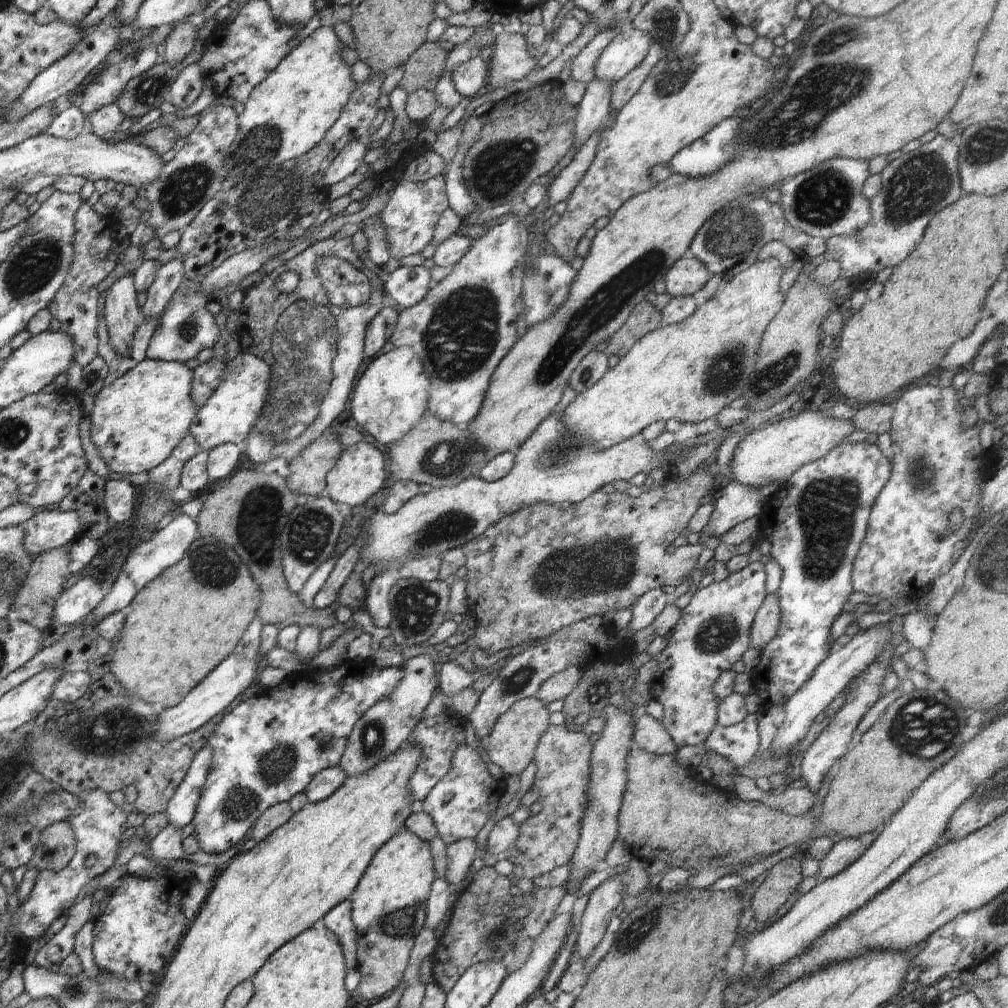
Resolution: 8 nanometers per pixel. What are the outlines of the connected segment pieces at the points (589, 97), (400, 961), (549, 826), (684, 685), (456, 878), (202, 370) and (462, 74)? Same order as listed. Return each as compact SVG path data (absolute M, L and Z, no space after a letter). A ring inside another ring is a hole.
M596 76L586 84L585 93L577 106L578 113L574 120L574 142L572 142L574 148L582 148L590 135L608 123L612 84L614 82L608 82Z
M410 831L396 833L372 857L367 871L349 896L353 904L351 919L357 932L357 971L361 974L357 989L362 998L376 1000L401 984L415 938L424 928L425 906L436 878L429 844Z
M550 725L540 738L535 750L536 774L532 788L540 793L542 810L528 817L519 826L519 837L511 844L506 858L516 866L524 868L524 876L537 877L546 872L569 864L572 853L580 840L581 818L587 805L587 784L589 783L590 759L593 745L584 733L575 733L566 729L565 725Z
M756 561L738 572L730 573L721 582L713 581L709 585L700 586L690 602L681 609L678 624L668 634L667 647L656 657L660 670L652 677L648 686L642 688L642 692L650 692L652 699L663 704L665 714L662 724L678 748L704 743L715 726L719 724L717 712L721 698L714 694L713 686L724 671L732 670L734 664L751 646L751 626L768 593L766 577L765 566Z
M462 839L447 845L447 873L446 880L457 886L465 880L472 862L474 862L474 852L478 844L474 839Z
M211 359L193 370L190 396L197 407L203 407L208 402L210 394L218 388L218 384L224 376L224 370L226 370L224 359Z
M476 56L452 70L452 84L463 98L473 97L487 84L488 72L488 60Z

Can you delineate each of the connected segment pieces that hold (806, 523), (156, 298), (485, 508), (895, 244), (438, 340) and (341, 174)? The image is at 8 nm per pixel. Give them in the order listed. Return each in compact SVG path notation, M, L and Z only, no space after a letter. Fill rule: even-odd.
M862 441L859 443L840 443L835 446L830 452L827 452L822 458L809 462L803 467L800 467L787 480L780 483L780 486L764 501L764 509L760 514L760 535L765 537L772 549L770 552L771 558L774 559L781 568L781 581L777 595L779 598L779 605L781 608L781 621L777 630L777 636L772 639L762 650L760 650L760 662L750 673L752 682L754 683L757 695L761 698L761 704L758 709L758 714L749 717L749 719L756 719L760 717L761 713L765 713L768 708L777 704L786 704L787 700L799 689L804 686L804 683L814 674L816 667L830 654L836 647L829 642L831 639L831 626L836 620L836 617L846 610L848 604L848 597L854 592L851 579L853 571L853 564L858 554L860 545L864 540L867 528L869 527L869 514L871 513L872 505L878 496L878 493L884 488L888 482L890 473L892 472L890 456L878 449L878 445L869 444Z
M172 259L168 264L160 265L154 283L148 288L146 304L141 308L144 319L156 320L161 316L185 280L184 266L179 259Z
M563 412L550 413L538 425L536 430L530 435L530 438L522 444L515 453L515 465L508 473L508 476L489 483L480 477L470 476L460 484L434 489L432 492L422 495L418 494L411 498L395 515L387 515L380 509L376 514L367 521L358 535L365 532L370 534L365 548L362 549L361 558L359 559L360 571L368 567L370 563L376 562L374 569L382 570L390 563L406 564L409 560L424 558L427 556L442 556L448 549L463 547L473 538L480 536L483 532L496 521L504 518L506 515L512 515L520 509L532 506L536 503L550 503L559 506L562 502L578 504L585 498L588 498L593 492L600 490L606 484L612 484L615 480L630 480L632 476L644 472L648 475L653 470L660 469L668 471L672 466L678 464L679 454L676 452L672 458L663 457L664 451L656 452L646 442L637 444L632 438L624 439L622 442L611 446L610 448L593 451L588 443L578 443L573 434L569 433L568 428L563 423Z
M936 136L932 141L922 144L914 151L903 153L899 158L894 159L892 164L888 164L881 172L881 190L876 197L869 200L870 222L860 232L846 236L833 236L825 241L827 252L832 259L841 264L842 278L854 280L856 284L866 282L868 278L877 275L887 266L894 268L900 264L920 244L930 219L946 206L954 204L958 200L958 194L962 196L958 155L959 147L958 144L954 146L954 138L946 140L944 136Z
M512 212L482 224L486 226L481 236L472 240L472 246L462 256L452 272L426 294L415 306L400 309L390 347L410 347L420 358L428 378L427 412L437 419L466 426L479 412L490 385L490 378L500 362L508 355L520 338L517 332L519 298L514 297L512 270L524 256L529 246L528 228L520 226L520 218Z
M360 139L356 142L348 142L323 175L325 185L332 186L351 174L362 171L364 157L369 147L371 146L366 146Z

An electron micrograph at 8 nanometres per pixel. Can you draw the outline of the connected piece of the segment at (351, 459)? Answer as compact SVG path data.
M370 439L360 441L358 444L343 449L336 466L328 471L326 475L325 494L337 503L348 504L350 508L364 504L372 494L376 494L384 486L386 480L386 470L384 470L384 456L382 449Z

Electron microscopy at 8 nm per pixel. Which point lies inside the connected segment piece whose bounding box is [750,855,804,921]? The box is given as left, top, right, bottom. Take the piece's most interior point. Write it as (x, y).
(782, 880)

